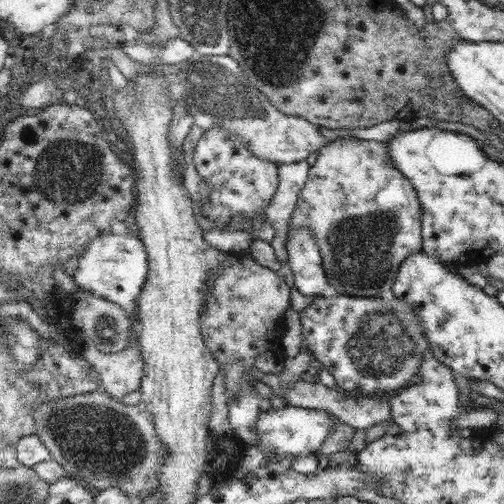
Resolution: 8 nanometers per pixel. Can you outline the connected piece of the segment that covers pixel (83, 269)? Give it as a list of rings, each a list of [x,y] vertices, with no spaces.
[[[98,229],[84,245],[74,272],[69,275],[76,288],[103,296],[129,311],[141,293],[147,272],[147,254],[140,238],[130,237],[128,233],[107,235]]]

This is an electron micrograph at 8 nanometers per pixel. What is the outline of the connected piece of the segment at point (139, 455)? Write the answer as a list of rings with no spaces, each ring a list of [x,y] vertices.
[[[99,389],[44,404],[36,418],[36,433],[46,443],[51,457],[66,467],[67,474],[82,475],[96,491],[107,486],[122,487],[137,498],[140,491],[151,491],[155,485],[153,470],[163,455],[163,447],[141,403],[124,406]]]

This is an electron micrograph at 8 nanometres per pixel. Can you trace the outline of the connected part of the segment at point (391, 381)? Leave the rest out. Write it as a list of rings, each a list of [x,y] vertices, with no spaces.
[[[341,294],[336,297],[320,298],[316,302],[316,306],[312,306],[306,314],[302,314],[302,321],[304,321],[304,338],[306,348],[312,350],[316,358],[324,364],[324,368],[328,369],[333,374],[336,386],[345,392],[350,392],[352,395],[378,395],[384,391],[398,390],[406,385],[410,377],[417,374],[418,362],[422,354],[428,350],[427,342],[423,340],[423,334],[419,332],[419,328],[415,326],[415,318],[413,313],[407,308],[403,302],[393,299],[389,302],[384,302],[382,298],[367,298],[357,297]]]

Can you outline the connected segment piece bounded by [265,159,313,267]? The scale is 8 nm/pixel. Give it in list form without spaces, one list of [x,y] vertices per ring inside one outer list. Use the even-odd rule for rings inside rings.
[[[308,160],[292,162],[290,164],[280,164],[281,178],[278,190],[270,209],[266,212],[265,220],[273,228],[273,239],[270,244],[274,248],[274,253],[279,260],[289,265],[284,252],[284,240],[286,240],[286,230],[292,221],[297,208],[299,194],[308,183],[311,169]]]

